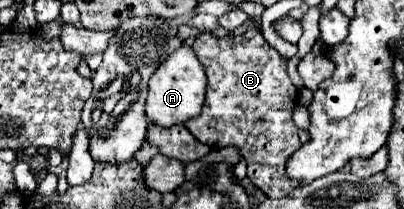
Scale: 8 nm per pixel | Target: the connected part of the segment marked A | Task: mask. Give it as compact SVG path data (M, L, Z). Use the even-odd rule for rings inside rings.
M187 45L177 49L167 57L167 61L153 73L149 79L149 93L145 101L145 117L149 123L159 127L171 127L189 121L191 117L197 117L201 113L201 107L205 103L205 69L199 63L195 51Z

